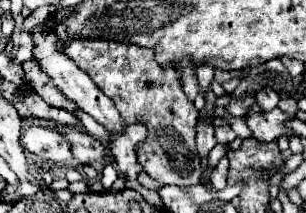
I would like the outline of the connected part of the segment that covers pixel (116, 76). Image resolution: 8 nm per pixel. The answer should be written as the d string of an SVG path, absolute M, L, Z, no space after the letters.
M59 24L54 29L57 37L64 42L66 55L86 71L94 83L102 89L106 97L112 99L114 107L120 111L126 125L144 123L148 129L146 141L138 149L138 163L156 181L166 185L190 187L200 183L200 155L196 151L196 123L198 111L192 101L182 91L180 73L174 67L164 69L152 57L154 51L138 45L88 39L88 37L69 37L67 28Z

